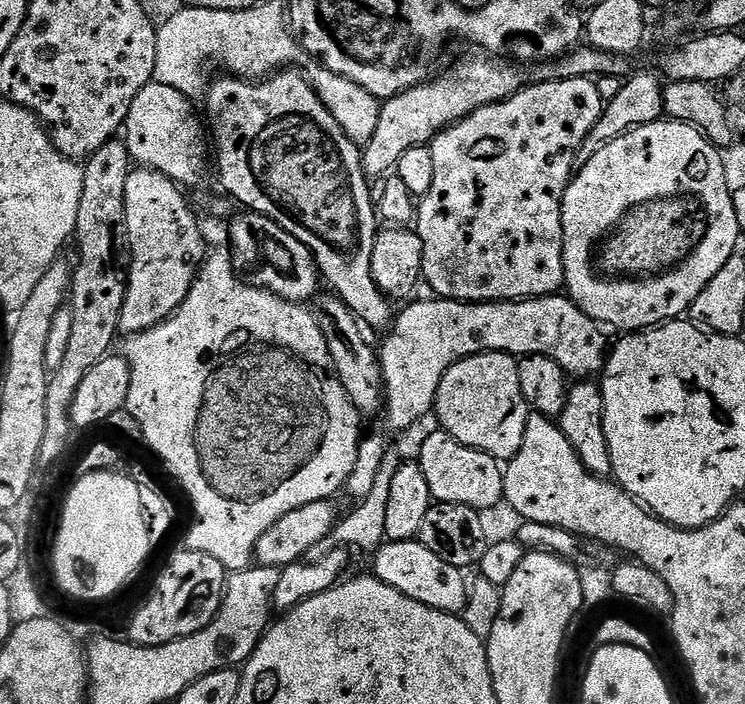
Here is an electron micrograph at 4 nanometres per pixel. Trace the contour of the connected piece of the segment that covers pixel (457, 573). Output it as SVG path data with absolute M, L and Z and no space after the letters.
M419 539L388 540L381 543L371 560L371 571L374 575L386 582L386 586L402 590L406 598L414 598L414 602L422 602L422 606L430 606L434 610L463 613L468 601L469 577L464 577L467 575L461 569L450 566L450 562L442 562L438 554L426 550L426 546L422 546Z

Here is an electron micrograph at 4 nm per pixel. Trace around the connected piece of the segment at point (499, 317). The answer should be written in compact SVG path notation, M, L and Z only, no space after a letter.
M567 295L499 302L431 299L413 299L408 302L413 304L401 312L399 309L387 329L384 345L378 348L384 379L382 417L396 432L418 423L420 416L435 409L438 386L446 370L465 356L477 356L479 352L504 352L517 358L545 356L554 358L572 378L599 377L608 363L609 333Z

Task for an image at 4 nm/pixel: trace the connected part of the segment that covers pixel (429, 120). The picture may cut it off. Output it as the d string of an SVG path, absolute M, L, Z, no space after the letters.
M577 46L571 52L565 52L562 56L557 56L554 60L547 62L536 62L531 65L532 68L527 72L527 67L513 62L508 58L497 58L491 54L476 54L469 60L464 60L461 64L456 64L452 69L441 71L439 75L428 81L427 84L419 84L417 88L406 90L394 98L383 101L380 106L380 117L378 118L378 130L370 138L368 144L362 148L362 163L364 165L364 175L369 178L383 177L391 173L394 166L402 158L406 150L410 150L419 144L427 145L432 139L446 128L451 128L459 120L464 120L474 110L486 106L487 104L496 104L499 100L505 100L507 96L512 96L519 92L527 84L545 84L547 80L569 80L570 78L599 78L601 76L619 76L621 78L629 75L627 56L614 56L611 52L603 52L591 46Z

